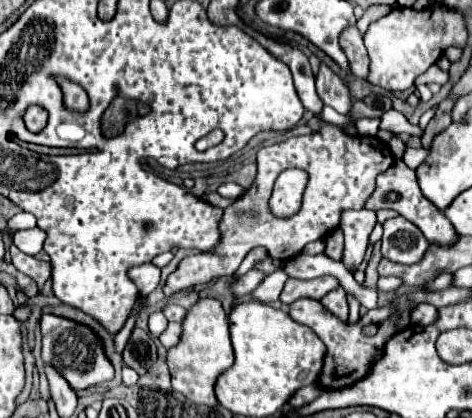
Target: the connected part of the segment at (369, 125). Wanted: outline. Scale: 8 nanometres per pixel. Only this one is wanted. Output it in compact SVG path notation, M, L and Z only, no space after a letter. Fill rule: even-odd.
M359 119L355 125L359 129L359 135L377 135L379 131L379 121L381 119Z

